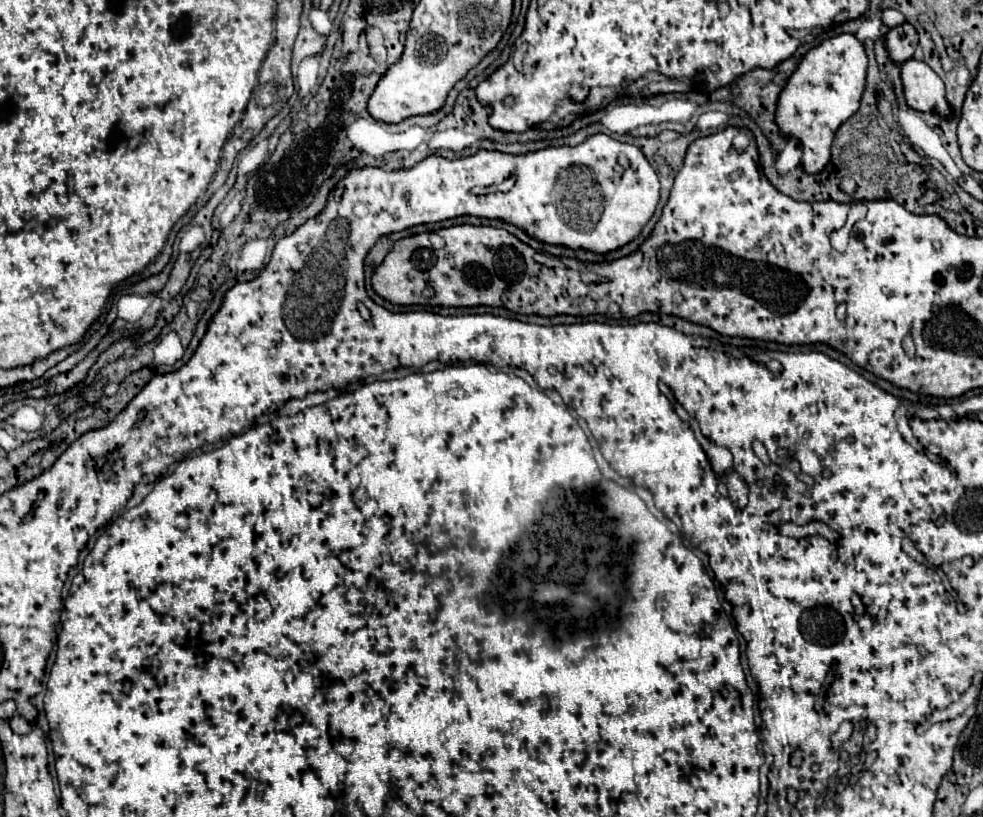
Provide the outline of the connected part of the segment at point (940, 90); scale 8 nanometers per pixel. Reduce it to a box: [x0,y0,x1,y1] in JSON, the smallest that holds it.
[901,58,952,117]

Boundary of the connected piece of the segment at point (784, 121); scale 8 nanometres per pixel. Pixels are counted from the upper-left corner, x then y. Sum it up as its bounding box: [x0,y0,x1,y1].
[776,34,868,174]

